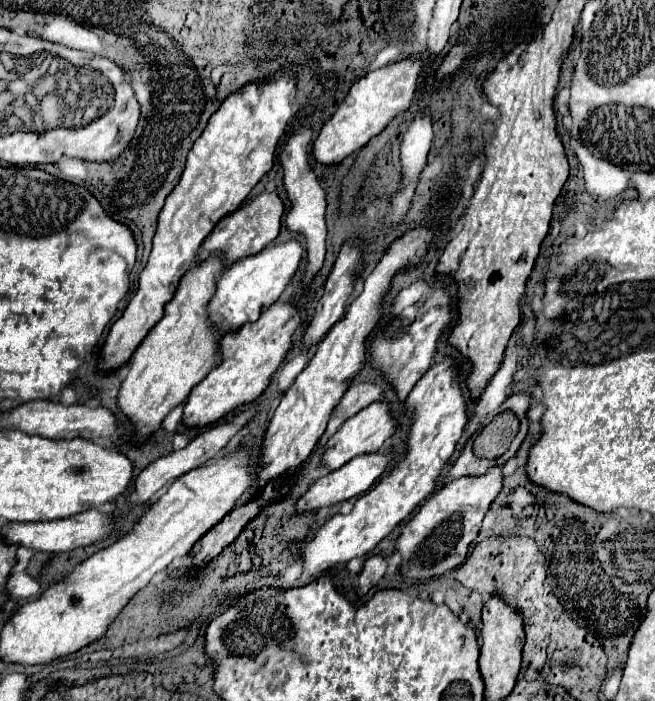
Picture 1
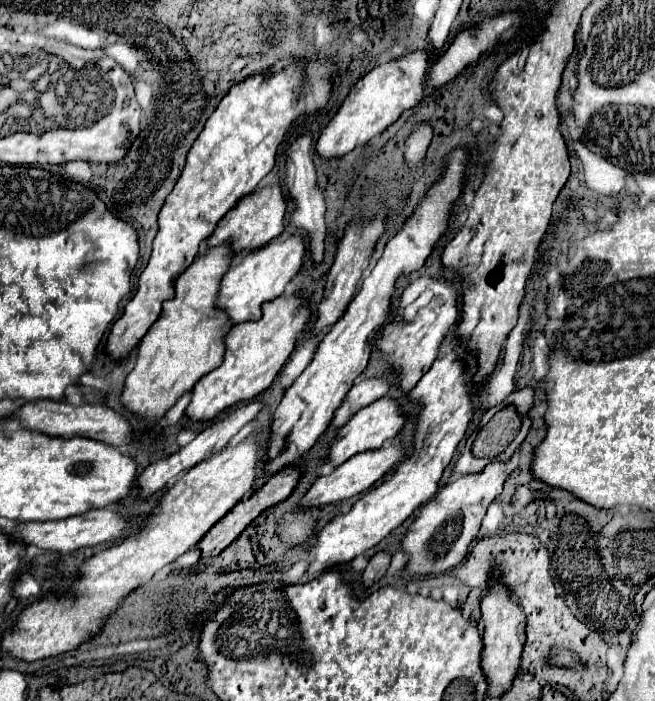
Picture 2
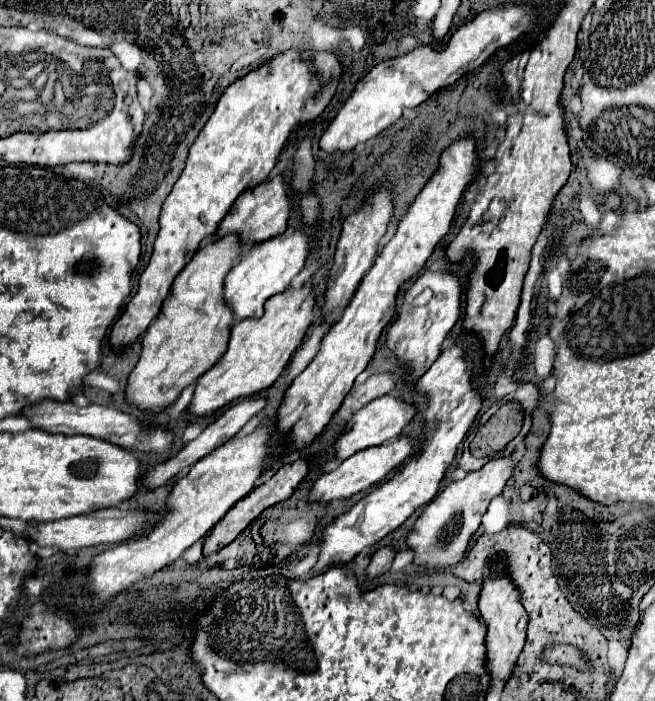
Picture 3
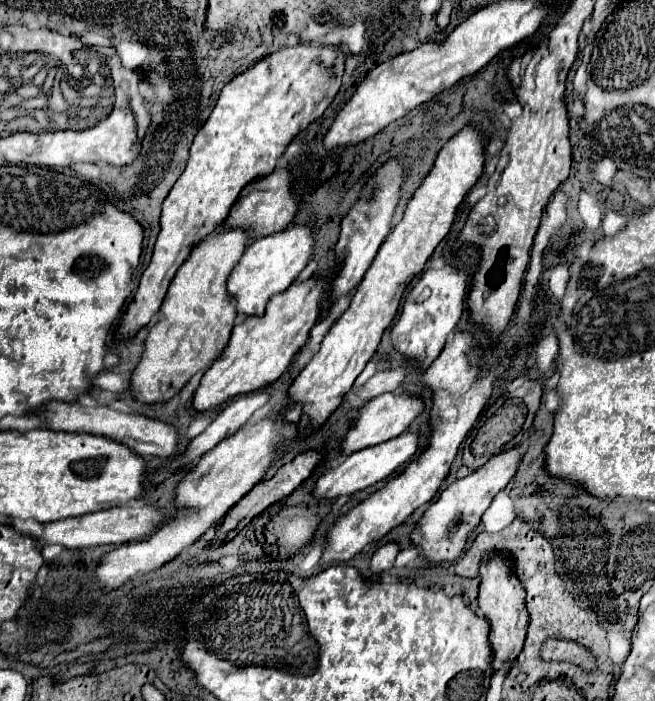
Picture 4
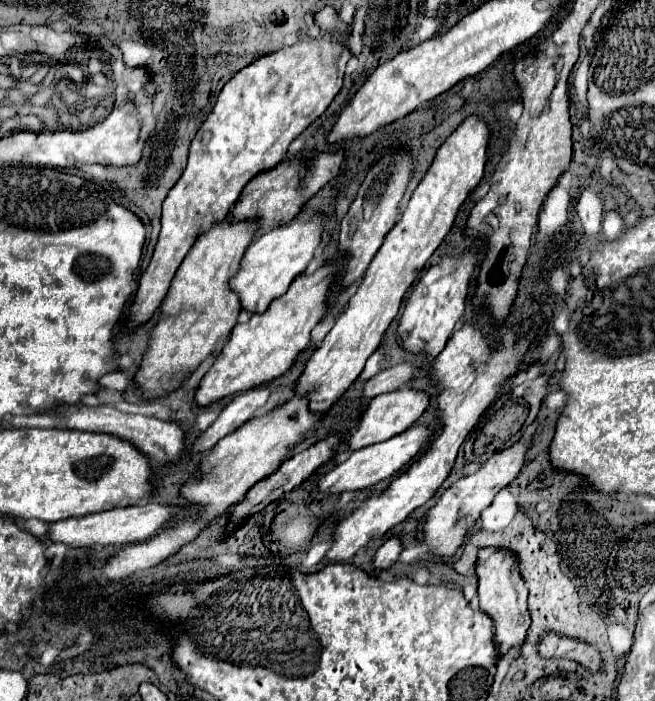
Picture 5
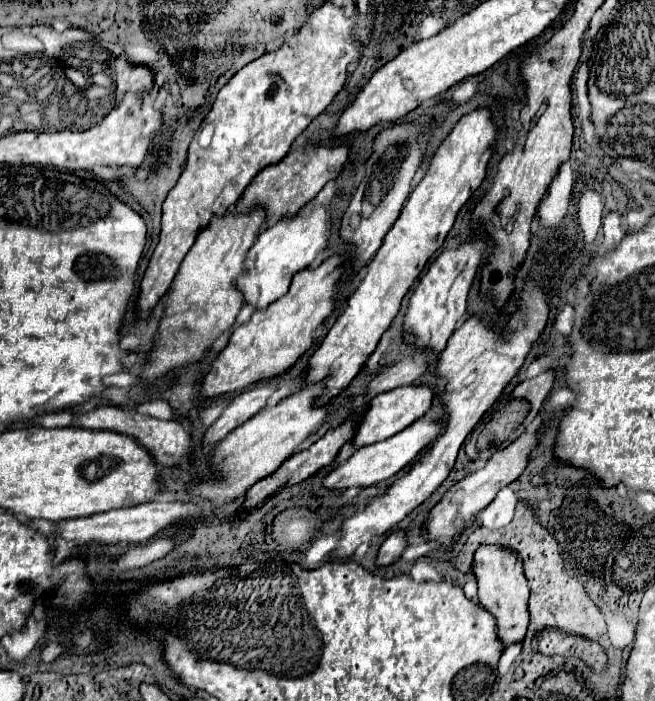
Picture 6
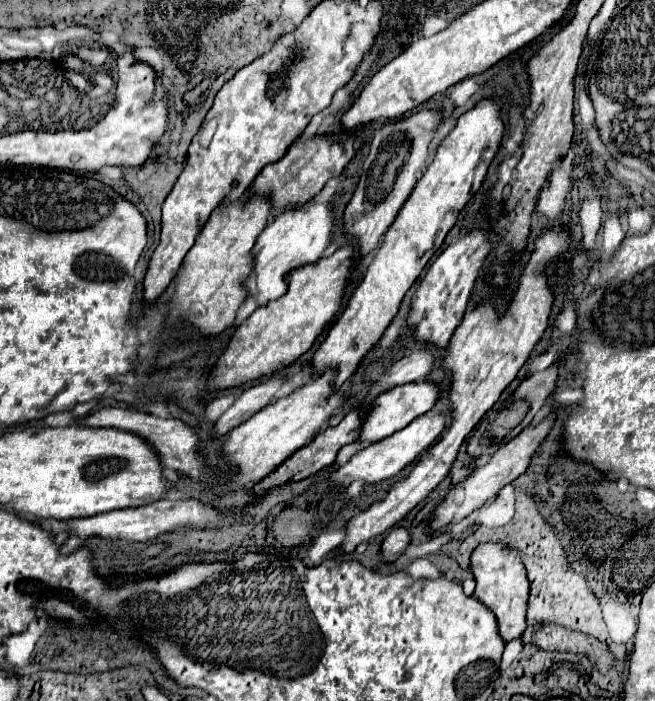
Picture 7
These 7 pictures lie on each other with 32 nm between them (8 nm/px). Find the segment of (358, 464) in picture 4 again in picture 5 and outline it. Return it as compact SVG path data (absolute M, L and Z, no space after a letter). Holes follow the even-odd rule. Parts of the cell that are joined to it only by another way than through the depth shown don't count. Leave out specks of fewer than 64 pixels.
M416 424L396 436L392 436L390 440L366 446L362 450L354 450L352 456L338 464L336 468L332 468L322 480L320 480L320 490L324 492L346 492L346 490L362 490L368 486L374 486L380 480L390 478L392 474L396 474L402 466L406 466L416 454L418 450L434 436L434 430L426 424Z

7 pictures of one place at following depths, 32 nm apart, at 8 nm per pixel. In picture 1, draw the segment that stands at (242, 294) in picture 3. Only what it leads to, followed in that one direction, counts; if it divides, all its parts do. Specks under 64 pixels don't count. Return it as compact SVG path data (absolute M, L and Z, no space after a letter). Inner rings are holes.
M292 238L284 244L272 244L258 254L244 256L236 264L226 268L226 272L218 280L214 300L210 300L210 320L216 322L220 330L236 330L246 322L256 322L256 318L260 318L262 314L262 308L280 298L286 284L298 270L302 254L302 244ZM226 314L232 314L232 318L226 318Z

